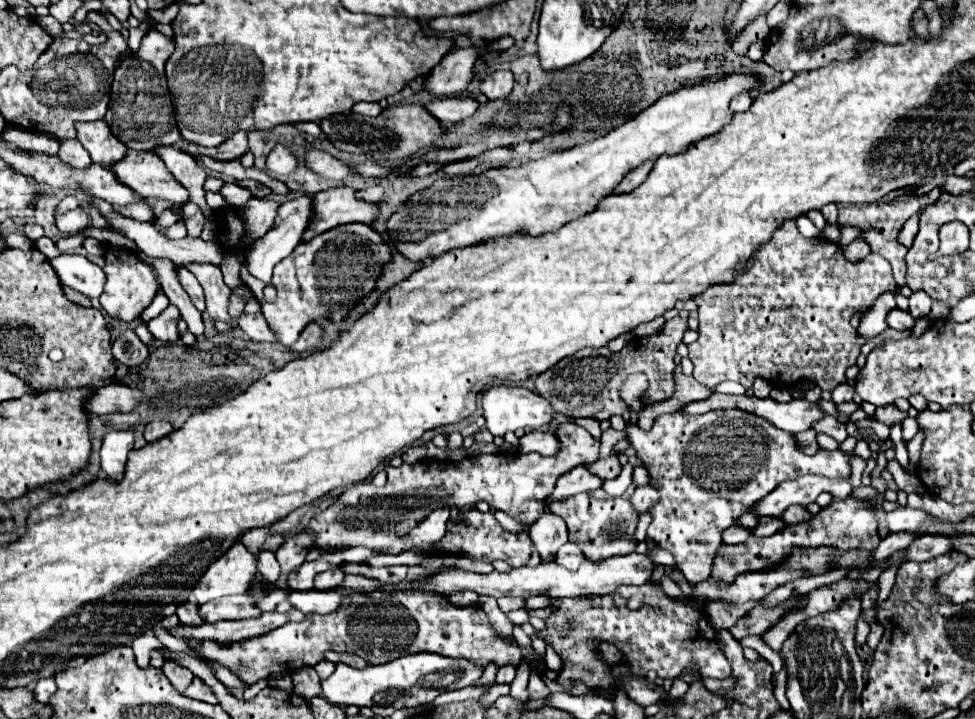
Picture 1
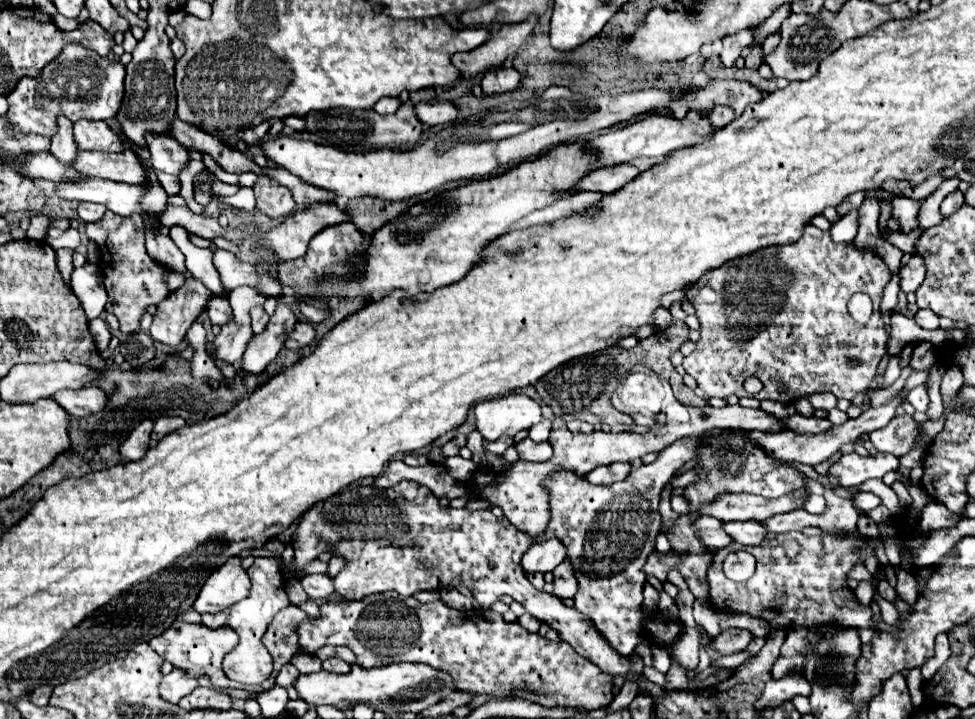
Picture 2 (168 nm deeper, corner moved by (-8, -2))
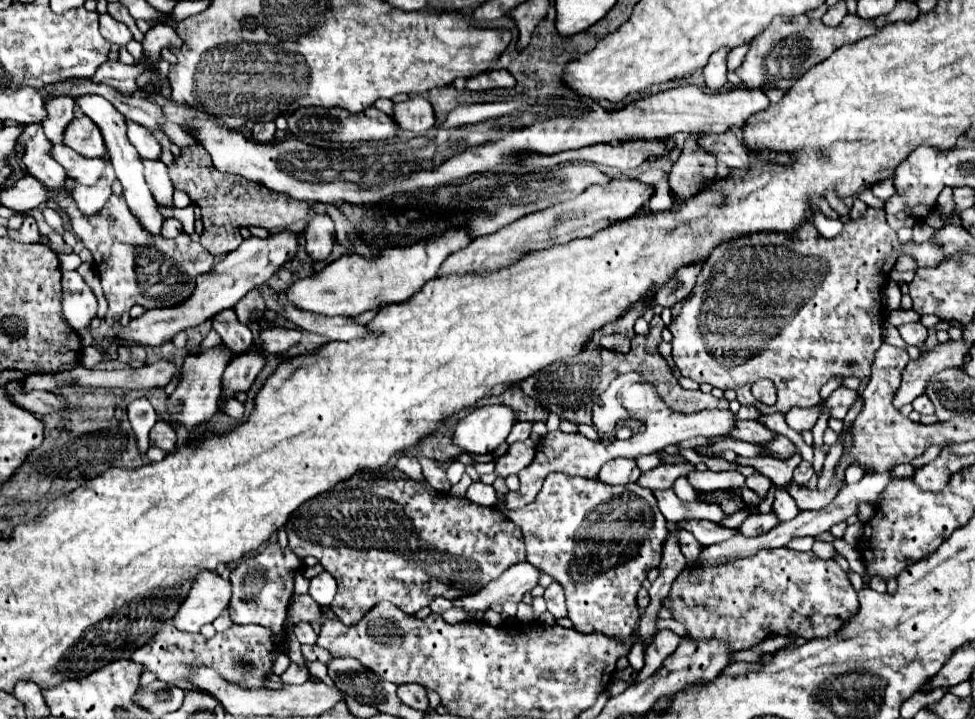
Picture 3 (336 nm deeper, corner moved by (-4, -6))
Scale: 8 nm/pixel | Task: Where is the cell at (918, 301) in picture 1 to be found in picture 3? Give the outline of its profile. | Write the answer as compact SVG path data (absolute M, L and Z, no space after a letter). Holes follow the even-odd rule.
M921 322L903 324L903 326L899 326L899 332L901 332L903 340L911 346L919 346L927 338L927 328Z

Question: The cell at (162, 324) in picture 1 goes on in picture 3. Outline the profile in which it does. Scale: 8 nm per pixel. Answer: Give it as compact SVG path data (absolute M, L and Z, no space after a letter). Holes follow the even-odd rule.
M289 230L269 234L267 238L249 236L243 240L243 244L237 250L225 254L225 258L211 272L197 276L195 290L187 300L169 308L147 310L143 316L131 320L129 326L119 328L113 340L119 342L121 338L125 338L129 342L137 342L143 346L161 346L169 342L177 332L183 332L191 326L199 326L205 320L213 318L217 312L233 308L247 292L251 292L257 286L263 286L283 264L287 264L297 254L297 248L299 248L299 234Z

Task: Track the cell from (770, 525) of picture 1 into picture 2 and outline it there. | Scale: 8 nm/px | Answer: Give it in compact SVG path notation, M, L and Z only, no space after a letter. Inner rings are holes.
M725 522L723 530L739 544L743 546L759 546L763 542L763 536L767 530L761 526L761 522Z

